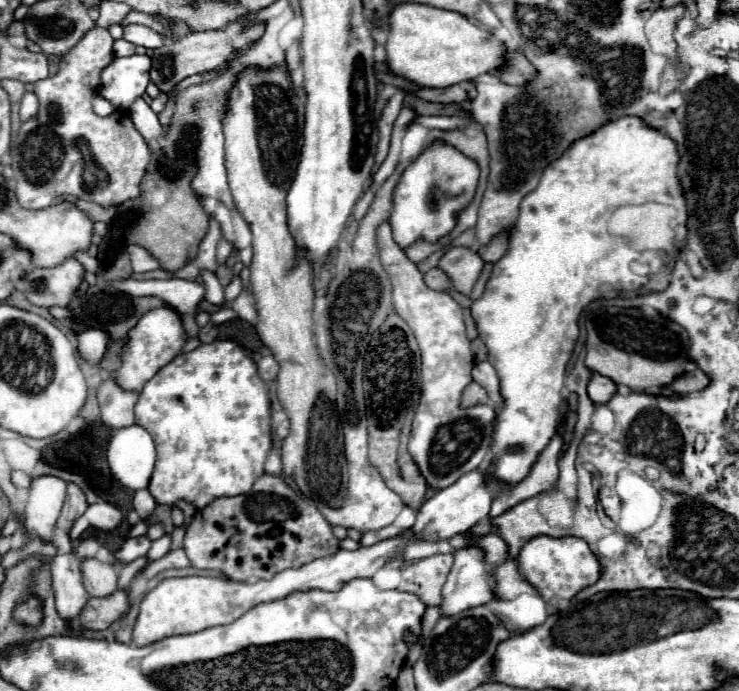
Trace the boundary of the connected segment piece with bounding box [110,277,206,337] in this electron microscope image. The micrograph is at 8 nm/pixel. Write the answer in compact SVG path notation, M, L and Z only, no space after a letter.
M170 277L170 279L162 279L162 281L126 279L122 283L114 281L110 285L120 289L120 291L126 291L132 297L154 295L154 297L166 301L182 317L186 317L186 333L188 333L188 337L198 335L200 327L196 325L196 309L206 297L206 291L204 291L204 287L200 283L186 281L186 279L180 279L180 277Z

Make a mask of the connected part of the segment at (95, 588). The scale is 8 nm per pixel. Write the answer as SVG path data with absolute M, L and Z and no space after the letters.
M80 559L80 573L90 597L106 597L118 587L116 569L110 563L102 563L98 559Z

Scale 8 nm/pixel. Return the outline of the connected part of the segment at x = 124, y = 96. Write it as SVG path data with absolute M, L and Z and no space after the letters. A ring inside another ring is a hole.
M130 55L130 57L114 57L106 69L100 73L98 95L102 95L110 105L118 109L126 109L144 95L146 85L150 83L150 65L152 59L148 55Z

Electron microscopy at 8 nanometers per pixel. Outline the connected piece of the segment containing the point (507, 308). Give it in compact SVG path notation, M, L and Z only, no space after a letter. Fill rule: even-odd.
M622 117L618 121L612 121L608 125L604 125L602 129L598 129L596 133L576 141L560 159L556 159L554 163L550 163L542 177L540 177L540 185L524 197L524 201L520 203L520 217L514 225L514 231L510 233L510 241L508 241L508 251L506 255L494 265L492 269L492 275L486 283L486 289L482 293L482 297L478 301L472 303L472 317L476 321L476 327L478 327L478 335L480 339L484 341L486 349L488 349L488 361L494 365L496 373L498 373L498 379L500 379L500 395L504 399L500 411L496 413L496 419L494 419L494 431L492 431L492 445L490 445L490 461L488 461L488 467L486 467L486 473L494 479L494 481L500 481L504 483L504 491L516 487L522 479L526 479L538 459L538 455L544 451L544 447L550 443L550 439L554 437L556 433L556 423L558 423L558 407L562 403L562 387L564 387L564 377L566 377L566 365L568 365L568 359L572 355L572 349L574 349L574 343L578 339L578 317L582 313L582 309L598 299L598 297L604 297L604 293L620 293L620 291L628 291L628 293L646 293L650 289L662 289L668 281L668 269L672 267L674 263L674 255L662 255L662 253L636 253L636 249L632 249L628 245L628 241L624 241L622 237L616 237L612 233L608 233L604 229L604 221L610 219L610 215L618 209L618 207L624 207L624 205L642 205L642 203L648 203L648 201L656 201L656 203L662 203L662 205L670 205L676 209L678 213L678 221L684 225L686 221L686 201L684 201L684 195L682 195L682 187L678 183L678 177L676 177L676 167L678 167L678 151L676 151L676 143L672 139L668 139L666 135L658 133L656 129L650 129L642 119L638 117ZM636 261L642 261L642 263L648 263L648 273L646 275L638 275L634 269L632 269L632 263Z

